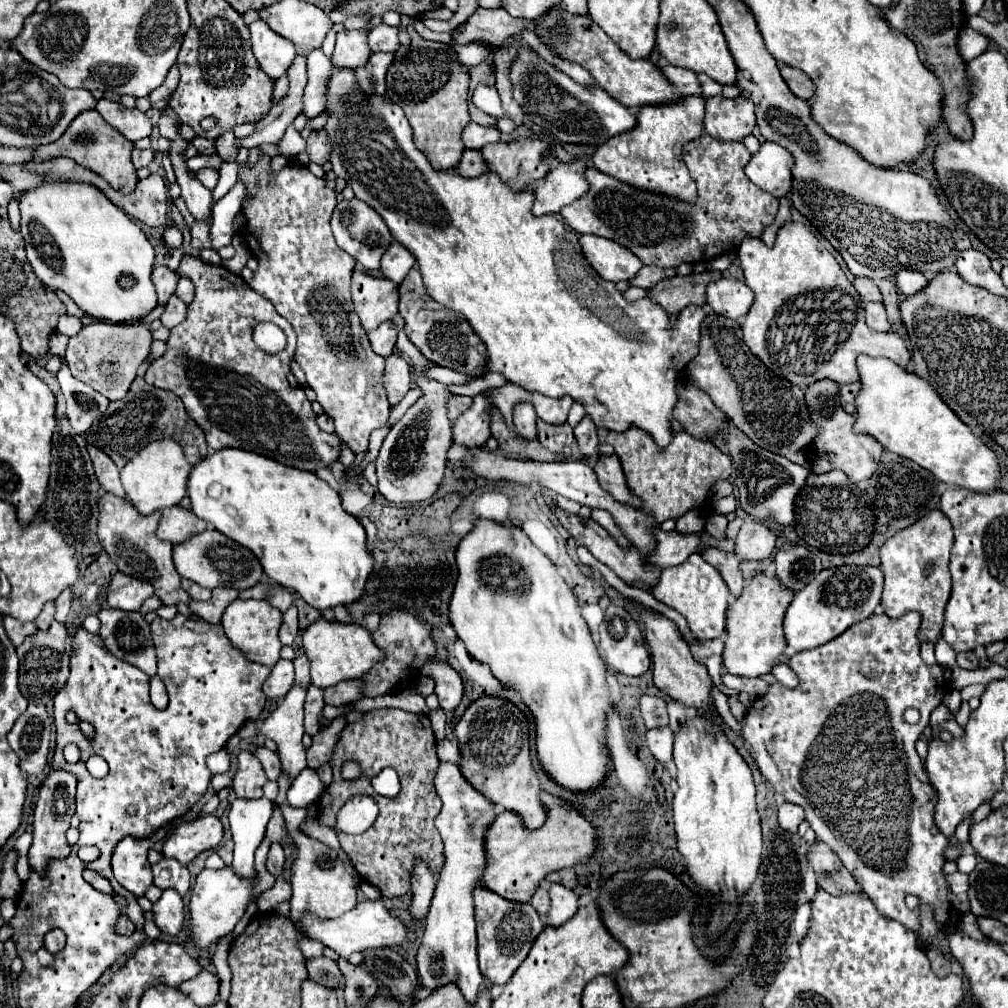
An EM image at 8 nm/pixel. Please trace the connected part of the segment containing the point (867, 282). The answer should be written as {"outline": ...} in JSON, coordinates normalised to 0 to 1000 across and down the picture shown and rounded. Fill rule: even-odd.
{"outline":[[[849,275],[845,279],[845,283],[855,293],[857,299],[875,299],[875,291],[873,291],[871,283],[865,277],[861,277],[861,275]]]}

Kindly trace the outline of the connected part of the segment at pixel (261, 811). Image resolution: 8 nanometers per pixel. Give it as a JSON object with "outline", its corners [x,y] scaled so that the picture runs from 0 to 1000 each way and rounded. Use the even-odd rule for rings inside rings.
{"outline":[[[264,791],[230,795],[226,814],[232,832],[230,860],[236,868],[252,870],[252,844],[262,832],[272,803],[276,803],[276,799]]]}

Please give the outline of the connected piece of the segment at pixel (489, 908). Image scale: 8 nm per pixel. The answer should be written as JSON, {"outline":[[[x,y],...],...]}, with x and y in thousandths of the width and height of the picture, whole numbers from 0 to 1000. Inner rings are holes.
{"outline":[[[472,880],[470,884],[470,900],[472,900],[472,924],[474,924],[474,953],[476,963],[486,975],[502,975],[514,957],[522,951],[530,932],[540,922],[536,908],[526,896],[504,894],[494,886]]]}

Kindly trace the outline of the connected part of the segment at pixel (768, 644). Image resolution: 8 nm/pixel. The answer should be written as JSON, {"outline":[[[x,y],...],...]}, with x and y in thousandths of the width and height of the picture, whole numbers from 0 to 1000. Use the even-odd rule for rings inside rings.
{"outline":[[[752,568],[744,574],[730,598],[722,602],[722,634],[716,650],[722,668],[736,672],[754,672],[758,668],[764,668],[768,660],[780,656],[780,632],[776,628],[776,616],[786,592],[788,588],[784,588],[784,584],[778,584],[772,572],[760,572],[758,568]]]}

